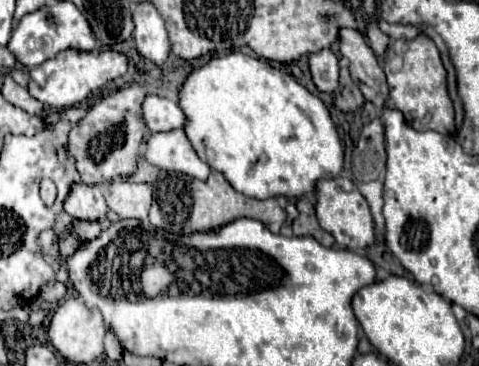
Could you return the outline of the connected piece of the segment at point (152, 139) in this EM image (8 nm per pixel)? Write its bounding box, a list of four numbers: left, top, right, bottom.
[145,130,209,178]

